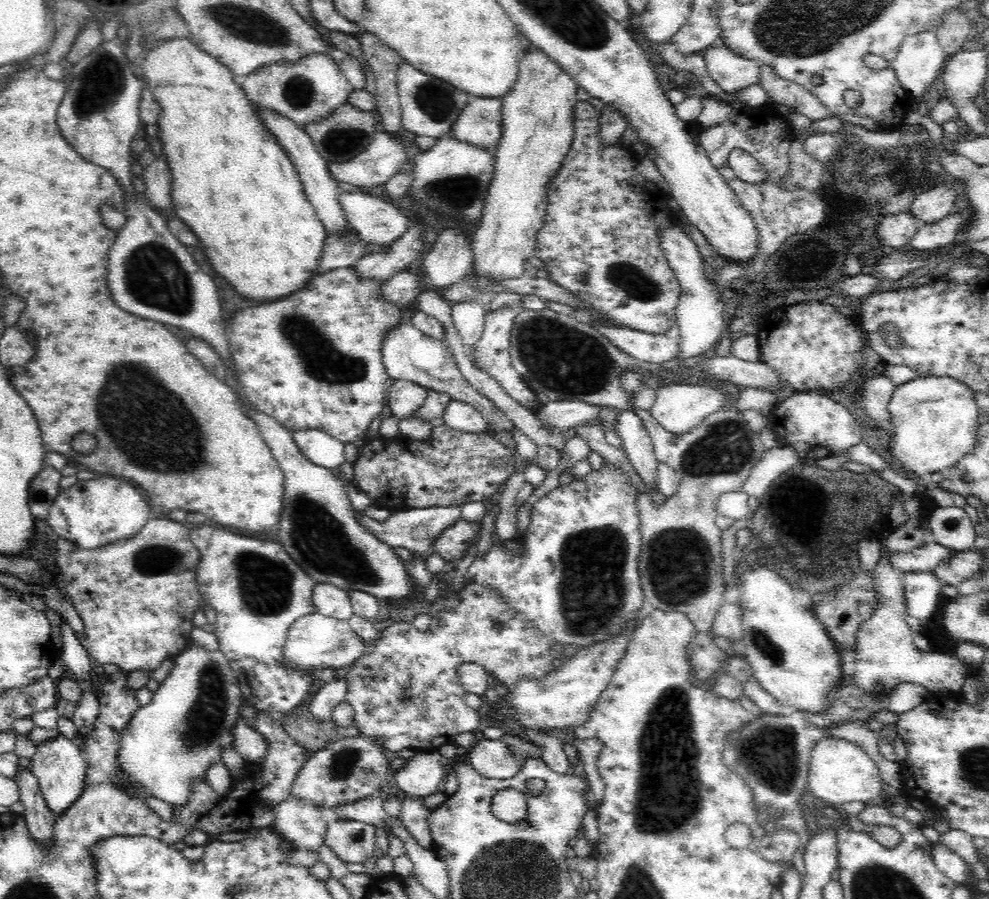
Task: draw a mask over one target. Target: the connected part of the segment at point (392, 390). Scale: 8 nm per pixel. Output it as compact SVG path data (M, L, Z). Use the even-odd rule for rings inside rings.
M391 380L387 390L387 406L392 410L392 416L408 419L422 407L428 392L420 384L408 380Z

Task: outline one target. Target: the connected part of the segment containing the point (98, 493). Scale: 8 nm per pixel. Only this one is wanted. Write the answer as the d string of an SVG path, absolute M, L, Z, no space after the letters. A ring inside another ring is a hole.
M94 477L61 490L46 519L60 537L88 550L138 534L151 518L150 506L146 504L144 496L130 486L128 480Z

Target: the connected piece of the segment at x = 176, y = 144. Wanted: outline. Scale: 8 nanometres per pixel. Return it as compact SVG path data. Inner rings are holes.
M188 38L158 39L156 44L147 50L147 54L142 64L144 81L153 91L153 96L161 106L161 115L157 120L159 131L158 138L162 140L163 156L167 160L172 175L171 197L172 209L176 216L192 228L192 232L200 238L200 242L206 248L206 256L210 258L214 270L224 276L228 282L234 284L234 288L244 294L246 298L256 298L256 300L275 301L281 299L298 289L305 287L315 274L315 268L318 268L322 249L327 237L324 223L318 218L317 210L307 199L302 181L296 172L294 163L286 155L284 147L279 145L278 138L268 130L268 127L262 123L262 117L258 115L256 107L246 96L241 85L234 82L232 71L224 64L220 63L214 56L208 55L206 51L200 50L196 44L193 44Z

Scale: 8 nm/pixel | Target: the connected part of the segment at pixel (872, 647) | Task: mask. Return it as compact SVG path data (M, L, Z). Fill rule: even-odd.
M884 556L881 557L878 564L874 568L874 589L878 591L876 603L874 604L875 611L873 615L864 620L860 626L860 631L856 636L855 646L855 671L853 673L853 688L862 688L872 700L880 698L884 701L885 708L888 708L888 700L884 698L884 694L892 694L894 688L902 682L913 682L914 684L924 685L930 692L939 692L943 694L959 694L964 682L966 682L966 668L958 659L954 652L933 651L928 654L922 652L920 648L914 644L913 630L904 619L904 614L907 614L907 606L905 601L905 592L903 580L906 573L894 567L890 561Z

